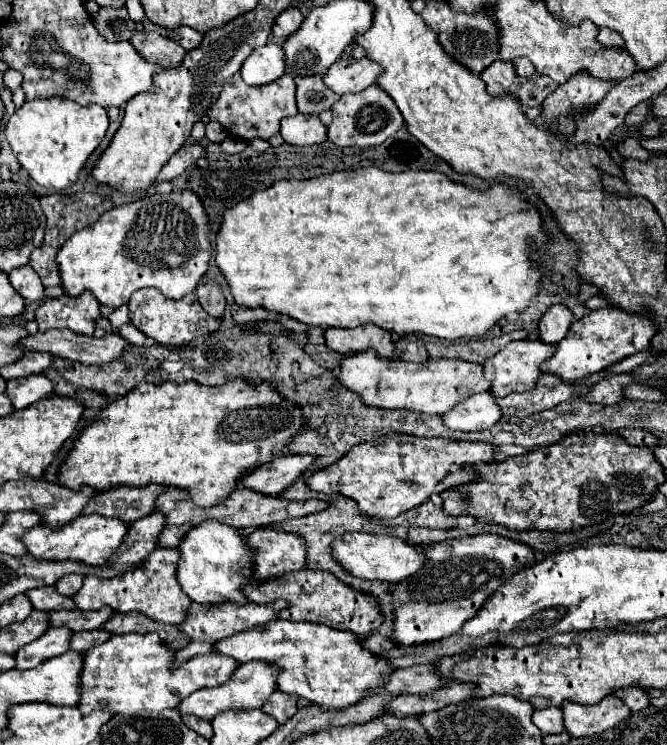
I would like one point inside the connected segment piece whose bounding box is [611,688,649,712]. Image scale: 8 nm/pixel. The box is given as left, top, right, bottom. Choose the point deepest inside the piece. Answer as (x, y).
(636, 699)

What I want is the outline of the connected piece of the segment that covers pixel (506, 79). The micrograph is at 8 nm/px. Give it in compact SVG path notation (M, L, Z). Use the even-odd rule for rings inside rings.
M495 60L479 76L485 80L487 92L493 94L493 96L501 96L505 92L513 92L511 86L513 86L513 82L517 82L513 64L511 62L503 62L503 60Z

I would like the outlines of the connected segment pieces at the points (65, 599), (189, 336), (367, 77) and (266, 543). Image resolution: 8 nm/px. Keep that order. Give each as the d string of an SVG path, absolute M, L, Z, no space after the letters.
M55 586L27 590L25 594L31 600L31 604L33 604L35 610L71 610L71 608L77 608L75 600L71 596L59 594L55 590Z
M141 288L131 296L127 306L129 306L131 324L135 328L139 328L145 336L153 338L157 344L167 346L167 348L187 346L189 342L193 342L193 340L197 340L197 338L201 338L205 334L211 334L221 324L219 318L211 318L203 310L203 306L199 306L199 300L197 300L197 296L193 292L187 294L185 298L173 300L173 298L167 298L165 294L161 294L161 290Z
M339 58L339 62L335 62L323 74L323 82L335 94L361 92L367 86L375 84L375 78L379 72L381 72L381 66L369 58L361 58L361 60Z
M257 528L245 540L257 548L255 580L259 582L301 570L307 564L307 542L303 542L299 534L275 528Z

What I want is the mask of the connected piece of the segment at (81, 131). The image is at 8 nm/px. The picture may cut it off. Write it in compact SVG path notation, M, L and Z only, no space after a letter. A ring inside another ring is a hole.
M65 98L27 100L5 124L5 138L19 164L43 188L65 190L73 186L91 154L99 148L109 128L107 110L99 104L81 106Z

